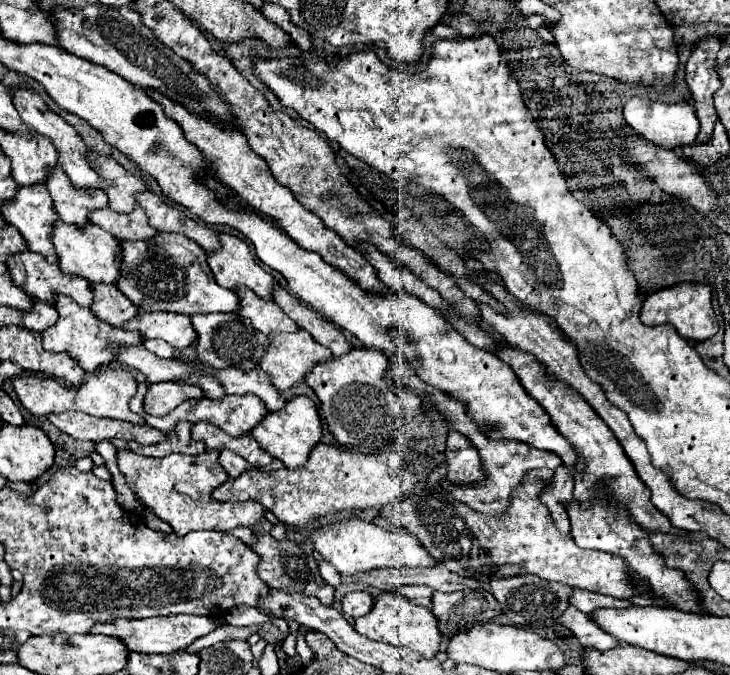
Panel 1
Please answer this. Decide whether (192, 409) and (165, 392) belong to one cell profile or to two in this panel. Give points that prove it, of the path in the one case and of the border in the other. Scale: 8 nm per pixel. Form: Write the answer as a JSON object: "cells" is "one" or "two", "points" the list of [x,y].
{"cells":"two","points":[[148,384],[143,406],[145,412],[153,416],[168,416],[169,412],[185,403],[185,400],[202,400],[205,397]]}

